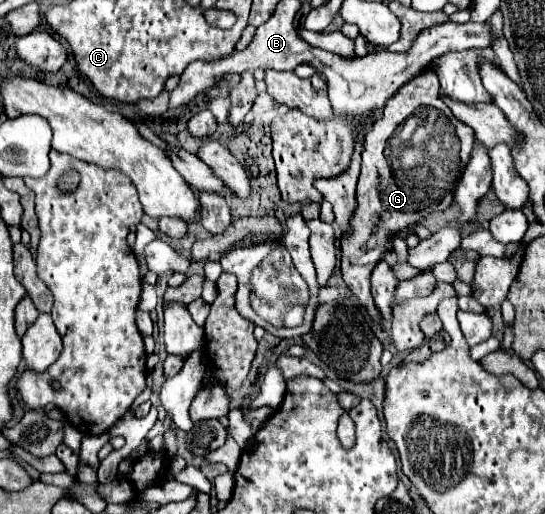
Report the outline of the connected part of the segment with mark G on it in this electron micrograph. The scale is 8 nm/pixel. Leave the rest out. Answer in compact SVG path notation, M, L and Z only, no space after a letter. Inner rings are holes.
M433 67L423 69L407 85L403 85L387 101L387 105L383 109L383 117L379 121L375 121L373 129L367 133L361 175L359 175L359 183L357 183L357 203L359 205L351 219L353 231L347 237L343 237L343 241L341 241L341 273L343 273L343 281L347 283L347 287L365 305L365 309L373 321L377 321L377 323L383 321L379 317L379 311L375 309L375 303L373 303L373 297L369 291L369 275L377 261L361 261L361 257L367 255L369 251L379 249L379 247L389 251L391 249L389 241L395 233L399 233L399 229L411 227L413 223L431 215L433 211L447 209L453 203L455 185L459 183L461 171L467 167L473 145L475 145L475 133L471 133L471 129L467 125L463 125L459 119L455 119L453 113L449 111L449 107L439 99L439 79L435 77ZM409 115L413 115L417 119L417 125L411 131L403 129L405 125L401 125L401 123L405 123L405 119Z

